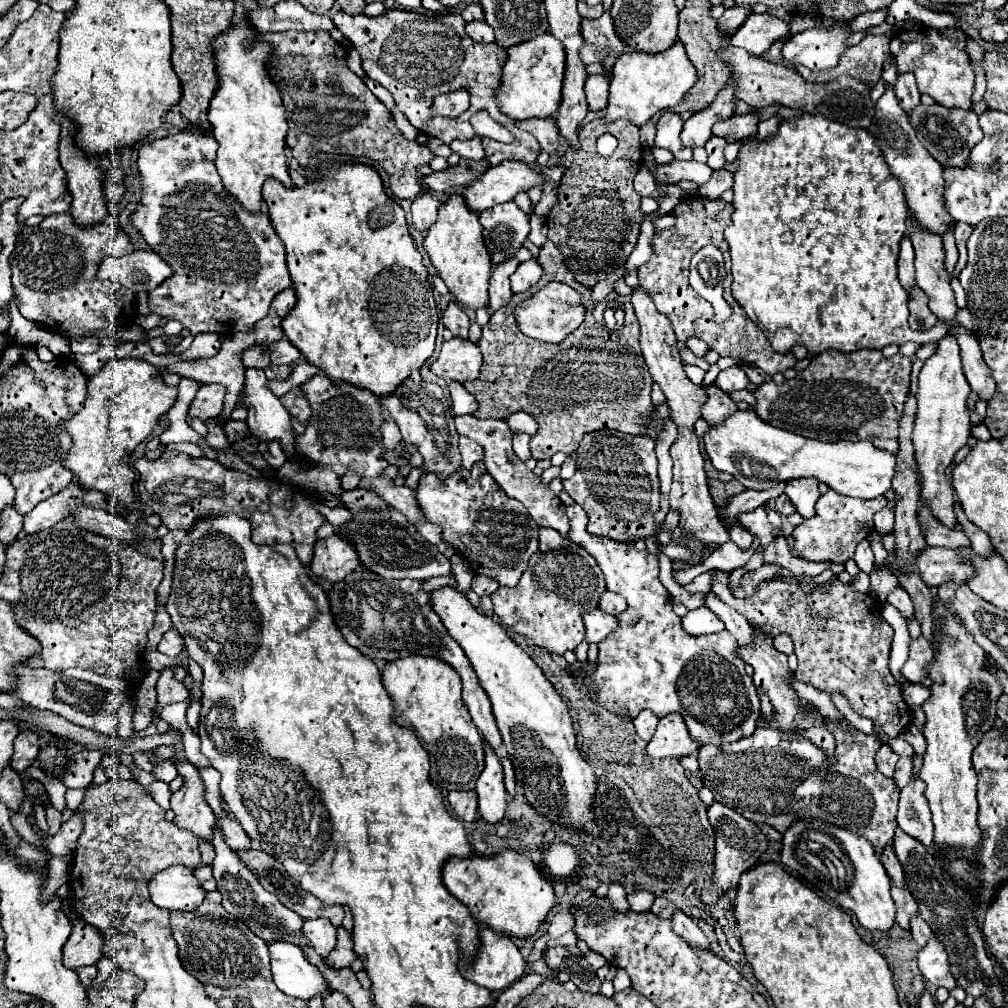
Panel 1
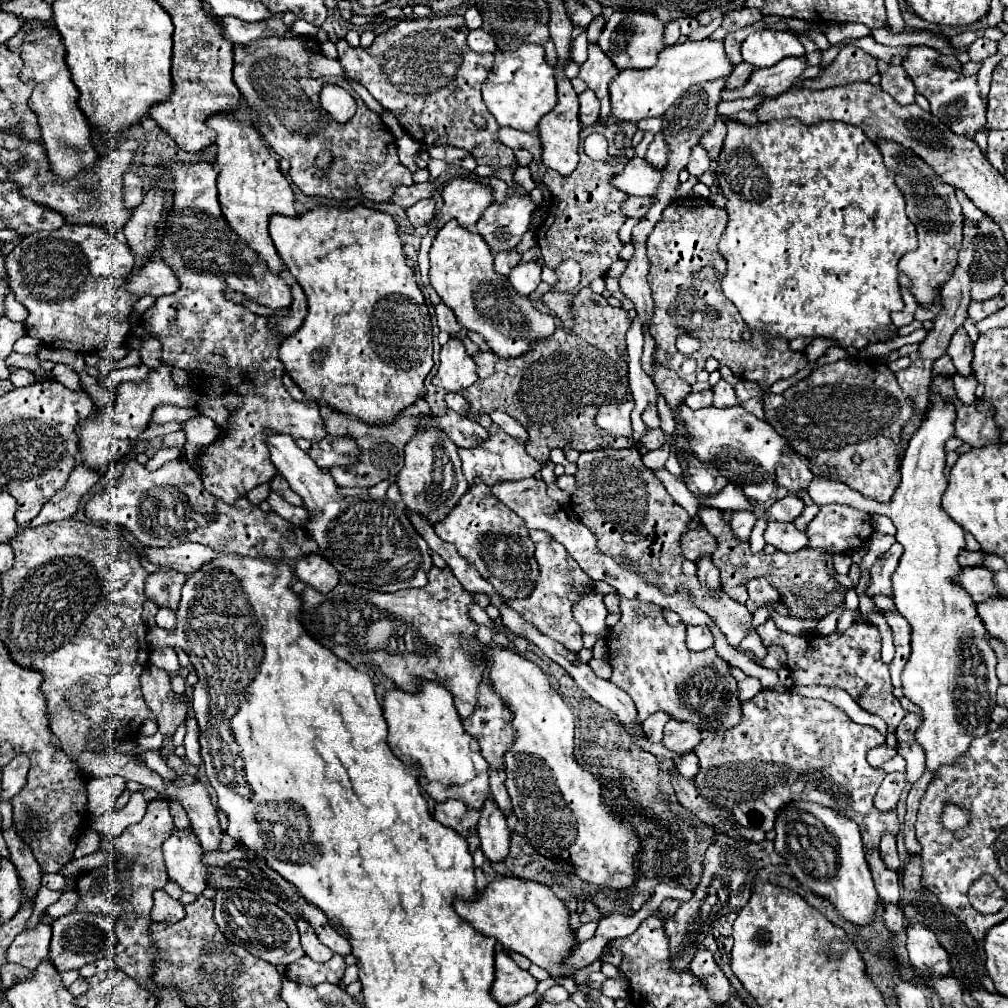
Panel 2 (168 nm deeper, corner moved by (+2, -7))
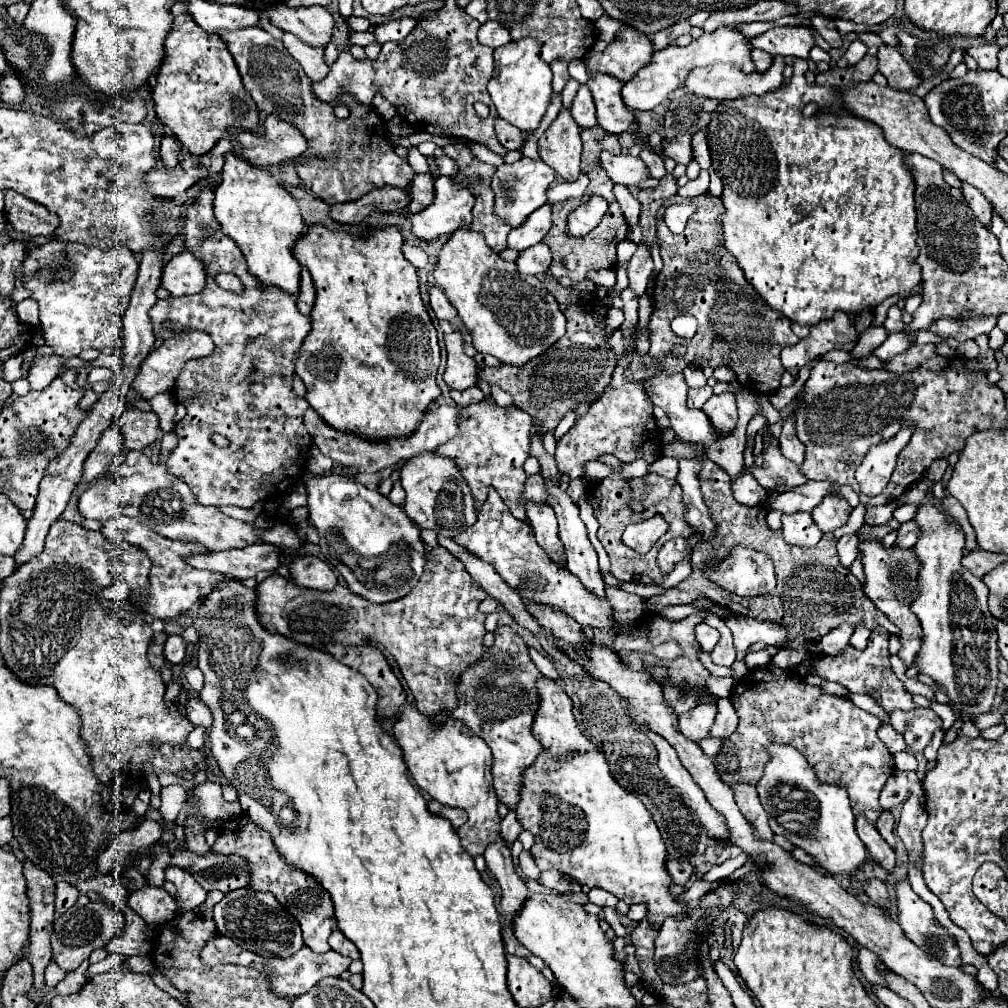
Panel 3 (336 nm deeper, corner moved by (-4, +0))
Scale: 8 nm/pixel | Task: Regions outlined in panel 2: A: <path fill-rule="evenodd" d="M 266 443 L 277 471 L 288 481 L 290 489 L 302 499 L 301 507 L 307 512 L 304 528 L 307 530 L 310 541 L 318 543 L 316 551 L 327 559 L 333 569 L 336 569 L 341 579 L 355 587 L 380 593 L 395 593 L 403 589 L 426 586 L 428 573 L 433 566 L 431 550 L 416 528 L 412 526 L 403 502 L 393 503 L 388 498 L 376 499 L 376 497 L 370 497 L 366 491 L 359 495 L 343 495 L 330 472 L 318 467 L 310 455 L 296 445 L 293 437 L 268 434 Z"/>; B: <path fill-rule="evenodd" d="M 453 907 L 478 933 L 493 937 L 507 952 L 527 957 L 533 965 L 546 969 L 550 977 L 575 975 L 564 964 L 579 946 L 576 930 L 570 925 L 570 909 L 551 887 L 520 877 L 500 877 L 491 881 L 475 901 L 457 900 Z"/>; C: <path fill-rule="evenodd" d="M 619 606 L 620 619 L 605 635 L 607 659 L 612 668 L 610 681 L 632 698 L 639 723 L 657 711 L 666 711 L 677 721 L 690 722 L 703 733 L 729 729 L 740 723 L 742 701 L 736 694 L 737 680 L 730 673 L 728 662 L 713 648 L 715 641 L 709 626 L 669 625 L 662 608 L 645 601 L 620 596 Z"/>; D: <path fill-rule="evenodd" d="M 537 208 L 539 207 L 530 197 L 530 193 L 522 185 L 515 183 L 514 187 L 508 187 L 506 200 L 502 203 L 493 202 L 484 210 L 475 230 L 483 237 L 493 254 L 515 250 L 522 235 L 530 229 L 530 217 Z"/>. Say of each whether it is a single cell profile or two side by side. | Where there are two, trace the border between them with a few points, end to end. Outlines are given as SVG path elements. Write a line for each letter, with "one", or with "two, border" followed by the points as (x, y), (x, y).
A: one
B: one
C: two, border (687, 626), (685, 636), (685, 644), (687, 646), (692, 650), (712, 648)
D: one

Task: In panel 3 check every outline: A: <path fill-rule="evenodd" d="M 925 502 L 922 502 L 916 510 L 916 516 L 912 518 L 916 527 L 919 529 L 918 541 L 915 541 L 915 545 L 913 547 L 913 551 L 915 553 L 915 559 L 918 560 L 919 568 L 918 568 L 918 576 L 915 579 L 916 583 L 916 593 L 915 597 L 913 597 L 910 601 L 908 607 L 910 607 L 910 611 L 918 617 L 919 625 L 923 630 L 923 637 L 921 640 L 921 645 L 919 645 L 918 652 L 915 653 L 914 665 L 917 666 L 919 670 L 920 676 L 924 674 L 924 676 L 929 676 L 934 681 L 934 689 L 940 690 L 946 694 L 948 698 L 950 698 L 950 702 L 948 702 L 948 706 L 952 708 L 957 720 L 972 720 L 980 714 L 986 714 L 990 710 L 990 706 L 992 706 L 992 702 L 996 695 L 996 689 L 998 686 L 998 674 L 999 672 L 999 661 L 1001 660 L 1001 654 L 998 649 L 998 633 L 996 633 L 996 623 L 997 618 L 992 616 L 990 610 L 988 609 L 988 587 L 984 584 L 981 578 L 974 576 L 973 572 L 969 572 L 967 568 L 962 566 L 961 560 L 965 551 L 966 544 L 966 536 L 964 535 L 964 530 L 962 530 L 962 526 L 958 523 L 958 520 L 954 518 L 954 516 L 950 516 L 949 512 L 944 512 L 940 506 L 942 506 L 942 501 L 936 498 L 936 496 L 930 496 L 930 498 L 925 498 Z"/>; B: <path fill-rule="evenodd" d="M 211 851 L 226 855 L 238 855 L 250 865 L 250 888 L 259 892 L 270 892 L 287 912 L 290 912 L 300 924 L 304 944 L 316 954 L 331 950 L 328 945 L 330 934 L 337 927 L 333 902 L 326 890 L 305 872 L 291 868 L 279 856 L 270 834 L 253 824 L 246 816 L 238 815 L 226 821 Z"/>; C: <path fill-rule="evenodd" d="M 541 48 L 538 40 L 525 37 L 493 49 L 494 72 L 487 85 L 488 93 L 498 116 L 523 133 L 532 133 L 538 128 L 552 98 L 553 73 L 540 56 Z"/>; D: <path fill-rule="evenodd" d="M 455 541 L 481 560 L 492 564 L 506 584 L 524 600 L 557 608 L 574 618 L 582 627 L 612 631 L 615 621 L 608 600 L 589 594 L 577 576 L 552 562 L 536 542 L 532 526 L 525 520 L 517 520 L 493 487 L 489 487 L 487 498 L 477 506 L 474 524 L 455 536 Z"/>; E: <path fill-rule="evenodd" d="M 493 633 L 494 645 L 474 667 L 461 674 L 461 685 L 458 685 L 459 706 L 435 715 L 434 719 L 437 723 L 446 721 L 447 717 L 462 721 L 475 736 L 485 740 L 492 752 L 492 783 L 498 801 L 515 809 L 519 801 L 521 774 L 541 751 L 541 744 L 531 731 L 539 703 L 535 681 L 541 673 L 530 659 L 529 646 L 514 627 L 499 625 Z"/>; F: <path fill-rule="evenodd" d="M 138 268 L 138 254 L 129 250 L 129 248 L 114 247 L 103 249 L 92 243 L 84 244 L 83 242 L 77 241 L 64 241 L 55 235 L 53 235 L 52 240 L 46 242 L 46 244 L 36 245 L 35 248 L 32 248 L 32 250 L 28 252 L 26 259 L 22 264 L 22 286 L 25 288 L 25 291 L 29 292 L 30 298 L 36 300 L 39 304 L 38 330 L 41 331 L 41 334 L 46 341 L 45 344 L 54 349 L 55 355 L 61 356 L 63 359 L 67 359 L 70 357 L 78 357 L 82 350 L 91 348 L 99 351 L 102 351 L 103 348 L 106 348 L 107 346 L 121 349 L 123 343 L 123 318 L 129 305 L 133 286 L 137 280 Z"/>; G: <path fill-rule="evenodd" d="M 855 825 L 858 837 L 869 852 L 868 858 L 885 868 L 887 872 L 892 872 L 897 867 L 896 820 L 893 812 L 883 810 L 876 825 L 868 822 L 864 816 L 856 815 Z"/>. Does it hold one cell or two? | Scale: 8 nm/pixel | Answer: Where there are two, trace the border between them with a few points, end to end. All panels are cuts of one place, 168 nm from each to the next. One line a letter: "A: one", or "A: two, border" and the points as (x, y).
A: one
B: one
C: one
D: one
E: one
F: one
G: two, border (876, 825), (877, 831), (894, 849)

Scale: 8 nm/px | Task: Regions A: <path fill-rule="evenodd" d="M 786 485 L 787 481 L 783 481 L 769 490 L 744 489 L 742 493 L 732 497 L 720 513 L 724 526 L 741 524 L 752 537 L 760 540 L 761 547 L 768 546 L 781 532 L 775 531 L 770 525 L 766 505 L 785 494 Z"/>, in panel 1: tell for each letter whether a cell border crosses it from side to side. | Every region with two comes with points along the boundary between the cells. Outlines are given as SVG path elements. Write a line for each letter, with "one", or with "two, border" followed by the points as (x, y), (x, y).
A: two, border (765, 505), (758, 505), (749, 511), (743, 511), (732, 523)

